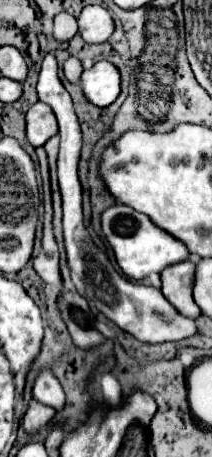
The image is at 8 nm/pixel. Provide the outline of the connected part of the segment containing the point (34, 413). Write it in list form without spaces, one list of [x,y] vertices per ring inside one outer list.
[[[31,398],[27,404],[27,412],[23,416],[23,428],[27,432],[37,432],[39,428],[47,426],[49,420],[53,420],[53,416],[55,416],[55,410],[51,406],[45,406],[35,398]]]

